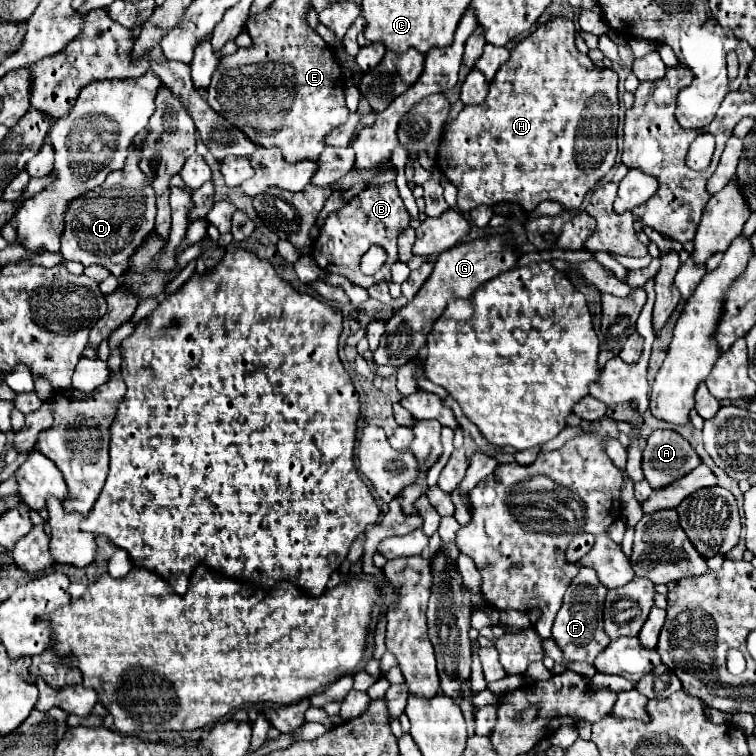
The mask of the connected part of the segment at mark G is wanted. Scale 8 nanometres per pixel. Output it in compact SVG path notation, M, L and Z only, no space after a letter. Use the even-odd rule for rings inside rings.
M485 237L475 239L469 243L461 243L445 253L441 253L435 261L435 269L431 277L423 283L423 287L417 291L417 295L399 311L391 315L385 323L385 333L381 335L381 343L377 351L373 351L373 361L377 365L395 365L401 367L407 361L411 361L419 349L425 345L427 333L431 331L431 325L439 319L439 315L445 311L447 301L451 297L469 299L473 297L475 289L481 287L485 281L499 277L501 273L509 271L517 263L517 251L505 245L501 237Z

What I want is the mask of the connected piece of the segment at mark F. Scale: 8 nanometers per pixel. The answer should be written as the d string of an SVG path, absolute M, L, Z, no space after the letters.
M581 567L579 575L569 585L563 597L563 605L553 623L553 639L565 653L563 663L573 663L573 661L593 663L595 657L609 645L611 639L605 635L601 627L601 611L607 591L609 589L597 579L597 571L593 571L591 567Z

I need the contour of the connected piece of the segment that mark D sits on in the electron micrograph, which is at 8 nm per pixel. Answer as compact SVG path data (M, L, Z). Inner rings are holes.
M135 151L129 153L125 167L121 171L113 171L107 175L105 183L97 189L91 189L83 193L83 197L77 197L67 203L65 215L63 215L65 231L61 233L61 255L67 261L79 261L81 265L89 267L93 263L107 267L117 279L125 271L129 255L135 251L135 247L153 231L155 227L155 193L145 181L145 175L139 169L139 157Z

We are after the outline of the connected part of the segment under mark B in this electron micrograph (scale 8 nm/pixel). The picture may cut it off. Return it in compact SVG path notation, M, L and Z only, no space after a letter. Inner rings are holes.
M383 183L383 185L373 185L367 187L365 191L361 191L359 195L355 195L341 211L331 213L325 219L325 225L321 227L317 245L315 245L315 255L313 259L317 261L317 265L321 267L321 255L323 255L323 269L327 273L335 273L335 275L343 275L347 279L351 279L353 283L369 289L371 285L385 281L391 283L391 271L389 267L397 261L397 235L409 227L409 213L405 209L403 199L399 197L399 191L395 187L395 183ZM373 245L381 245L387 251L387 263L371 277L365 277L359 271L359 257Z

